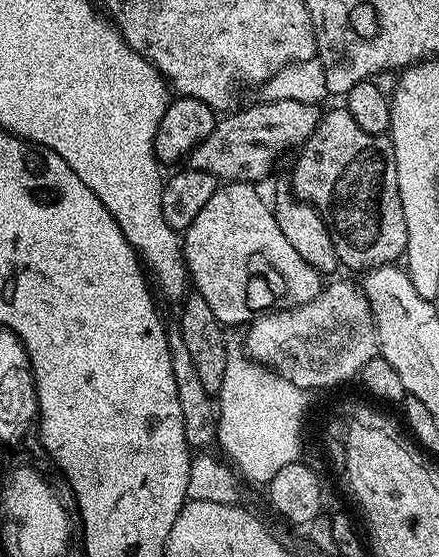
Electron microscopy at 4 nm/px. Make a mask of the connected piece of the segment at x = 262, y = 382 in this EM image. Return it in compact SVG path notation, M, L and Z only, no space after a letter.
M228 353L225 380L217 395L217 446L235 461L235 466L251 482L266 484L285 468L285 464L300 461L303 450L303 417L307 414L308 395L280 374L259 365L246 353Z

